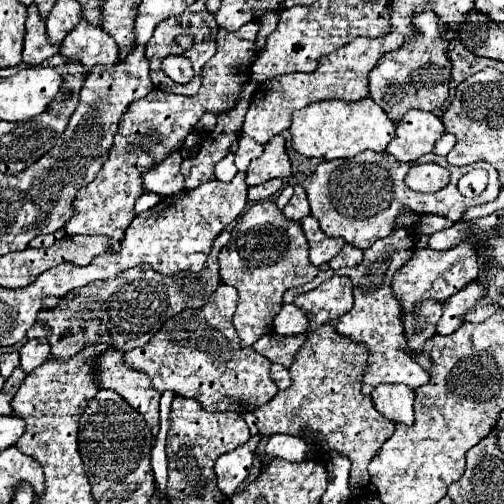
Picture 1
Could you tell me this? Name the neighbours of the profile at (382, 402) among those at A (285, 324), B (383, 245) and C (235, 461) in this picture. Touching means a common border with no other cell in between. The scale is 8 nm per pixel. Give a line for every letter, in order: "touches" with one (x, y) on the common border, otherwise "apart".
A: apart
B: touches (392, 382)
C: apart

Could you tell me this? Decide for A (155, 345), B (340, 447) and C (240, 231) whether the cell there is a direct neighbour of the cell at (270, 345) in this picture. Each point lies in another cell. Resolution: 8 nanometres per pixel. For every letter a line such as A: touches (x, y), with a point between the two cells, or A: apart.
A: touches (262, 354)
B: touches (298, 350)
C: touches (261, 336)

